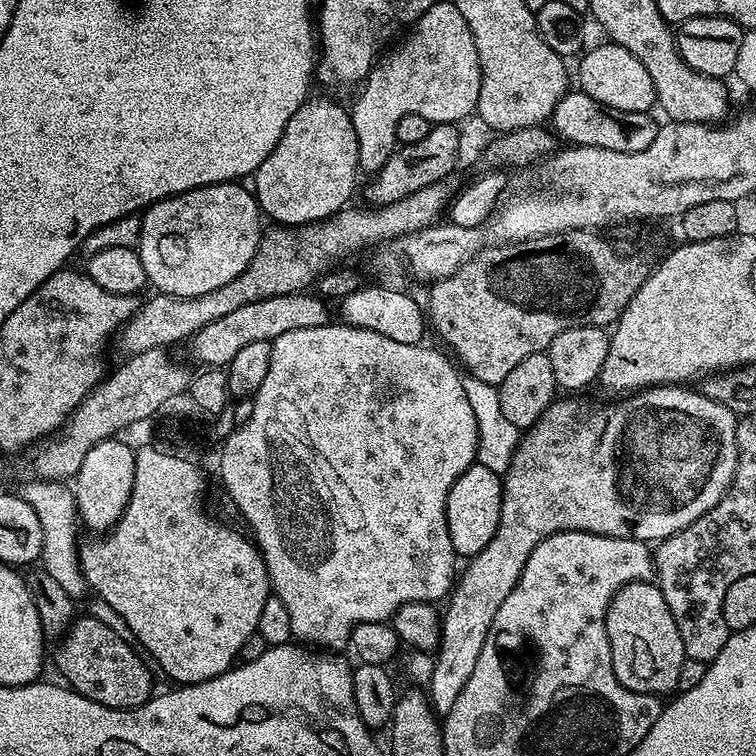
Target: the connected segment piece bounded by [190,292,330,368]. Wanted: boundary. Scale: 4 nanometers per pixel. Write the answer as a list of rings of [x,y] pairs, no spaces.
[[[291,292],[281,296],[265,296],[258,302],[246,302],[239,310],[233,310],[210,326],[202,326],[191,338],[192,356],[197,365],[224,368],[238,354],[238,350],[250,346],[250,342],[277,340],[282,334],[299,328],[317,328],[329,323],[328,308],[319,295],[308,292]]]

